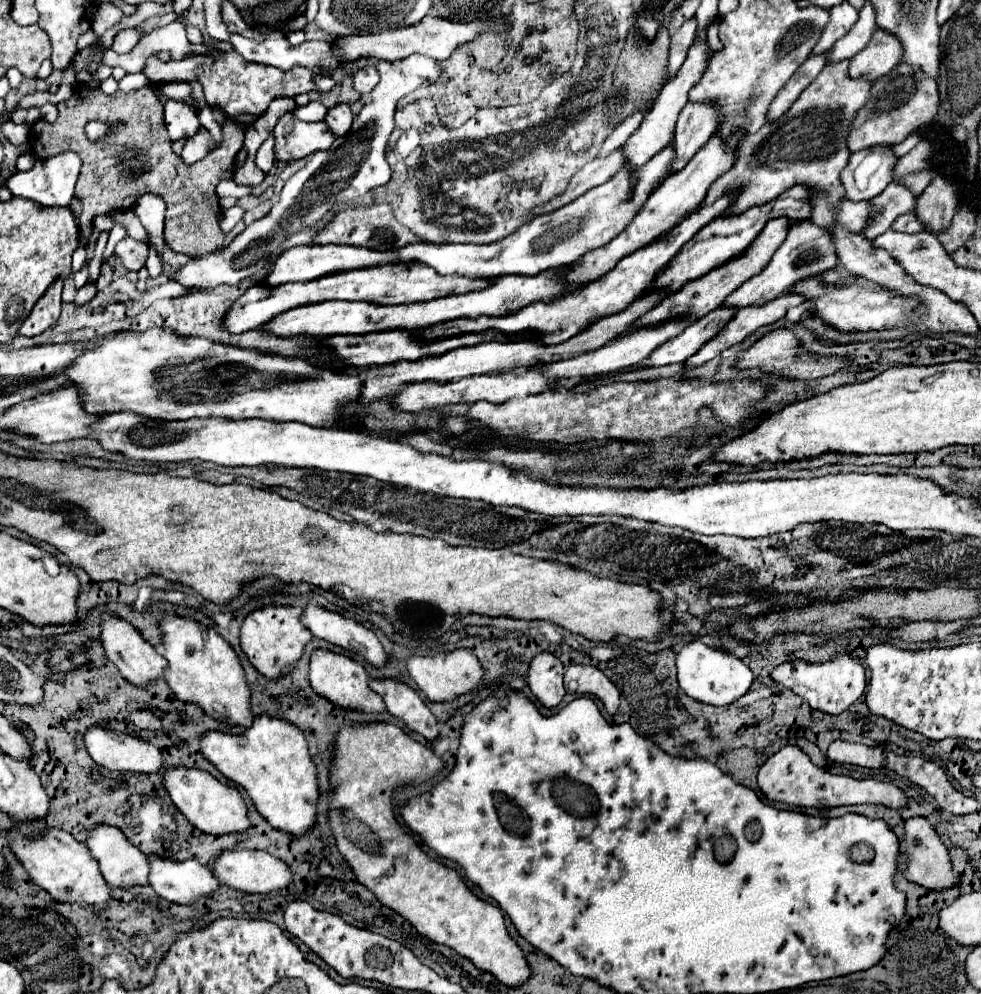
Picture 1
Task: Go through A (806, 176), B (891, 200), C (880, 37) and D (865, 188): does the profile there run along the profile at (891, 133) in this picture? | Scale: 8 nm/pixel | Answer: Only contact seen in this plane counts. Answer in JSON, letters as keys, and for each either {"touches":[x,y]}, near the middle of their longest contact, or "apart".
{"A":{"touches":[855,117]},"B":"apart","C":{"touches":[887,73]},"D":{"touches":[869,147]}}

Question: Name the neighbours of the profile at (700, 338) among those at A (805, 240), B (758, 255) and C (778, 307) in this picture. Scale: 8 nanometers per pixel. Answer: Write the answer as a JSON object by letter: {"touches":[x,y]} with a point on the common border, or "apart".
{"A":{"touches":[729,307]},"B":{"touches":[706,314]},"C":{"touches":[711,337]}}

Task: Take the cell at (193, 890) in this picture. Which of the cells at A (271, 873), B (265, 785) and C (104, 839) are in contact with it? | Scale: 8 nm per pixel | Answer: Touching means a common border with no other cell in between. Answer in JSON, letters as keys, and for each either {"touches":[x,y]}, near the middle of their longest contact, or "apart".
{"A":{"touches":[216,876]},"B":"apart","C":{"touches":[149,870]}}

